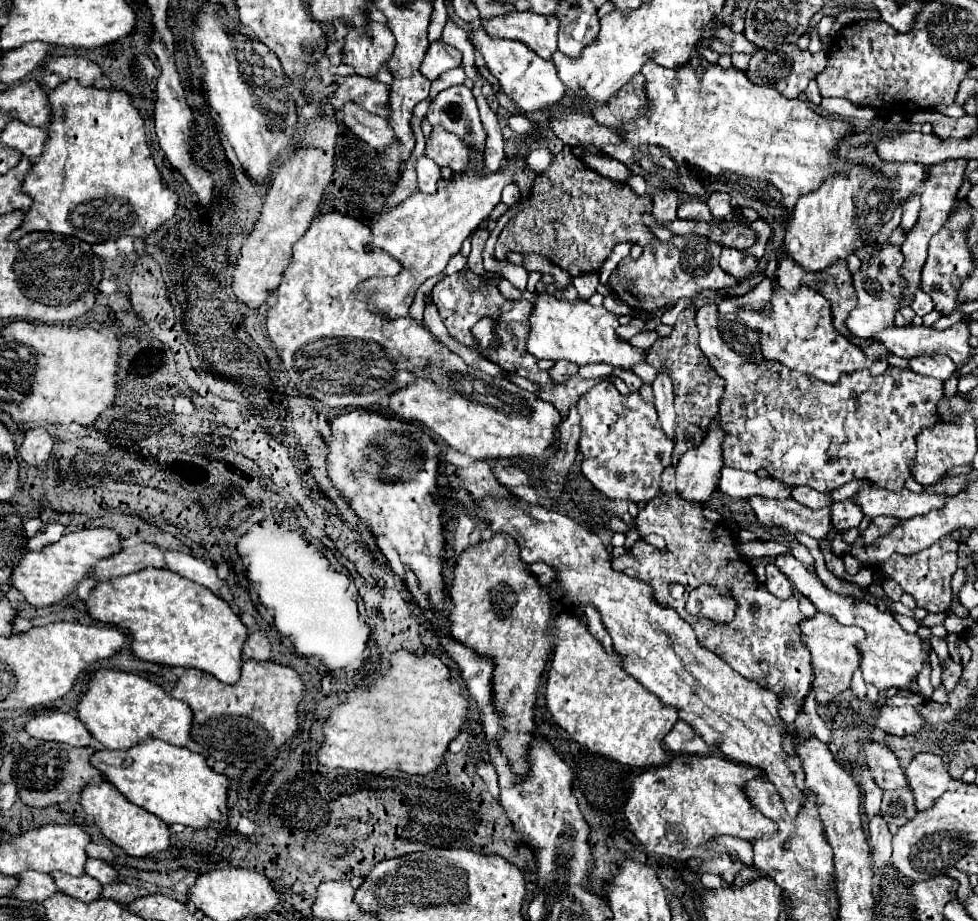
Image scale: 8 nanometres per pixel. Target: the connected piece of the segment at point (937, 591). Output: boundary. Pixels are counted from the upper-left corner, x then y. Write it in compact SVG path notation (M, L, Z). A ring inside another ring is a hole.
M943 537L943 539L940 539L937 543L925 549L925 551L917 553L917 555L905 555L905 557L903 557L903 555L891 555L885 563L881 563L881 565L875 567L875 569L883 571L889 579L895 579L895 581L903 587L903 591L909 593L909 595L915 599L917 607L923 607L923 609L927 609L929 613L941 613L941 611L947 609L947 605L949 605L951 599L953 599L951 577L953 577L953 573L955 573L958 568L958 546L959 543L951 541L949 537Z

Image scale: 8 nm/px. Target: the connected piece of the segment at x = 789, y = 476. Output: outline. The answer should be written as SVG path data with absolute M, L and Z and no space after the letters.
M715 303L699 307L695 321L701 351L725 379L717 415L725 433L721 445L725 465L741 471L765 469L789 487L807 485L821 493L831 493L853 477L893 493L903 489L917 431L939 419L935 405L943 395L939 379L889 367L877 377L869 371L847 373L831 385L765 359L753 337L757 331L749 331L735 313L721 315Z

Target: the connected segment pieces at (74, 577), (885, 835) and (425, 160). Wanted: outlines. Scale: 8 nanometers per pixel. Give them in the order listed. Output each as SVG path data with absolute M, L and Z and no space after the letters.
M83 529L63 535L57 543L45 545L41 551L27 551L11 571L11 583L19 589L25 601L33 607L49 607L65 599L79 581L89 579L91 567L117 551L121 551L121 537L111 529Z
M881 815L869 821L869 843L875 869L885 867L891 861L891 837L893 835L887 829L887 821Z
M425 155L419 157L419 163L417 163L417 185L419 185L419 191L421 193L433 193L437 191L437 183L441 179L439 175L439 167Z

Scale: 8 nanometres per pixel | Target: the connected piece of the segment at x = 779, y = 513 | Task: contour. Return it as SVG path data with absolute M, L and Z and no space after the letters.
M749 497L747 503L755 511L757 519L765 525L779 525L789 533L807 533L809 537L823 541L831 529L829 507L825 509L807 509L793 499L767 499L767 497Z

